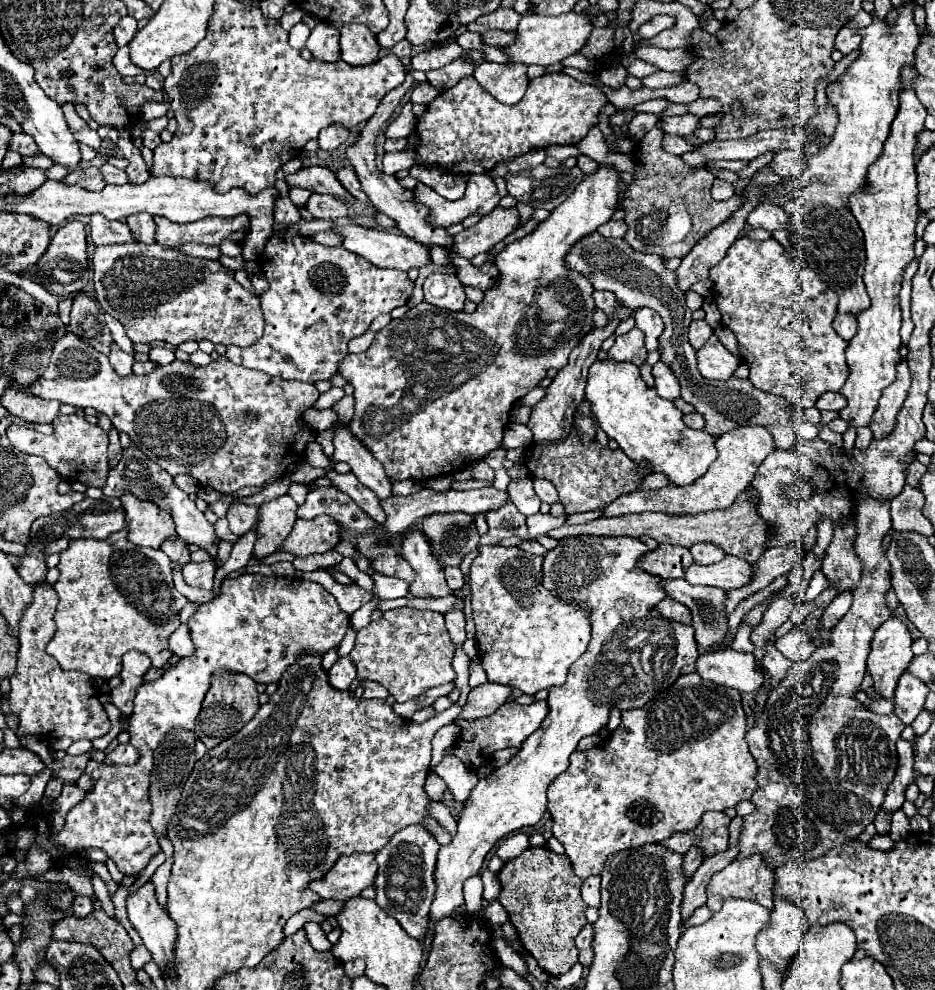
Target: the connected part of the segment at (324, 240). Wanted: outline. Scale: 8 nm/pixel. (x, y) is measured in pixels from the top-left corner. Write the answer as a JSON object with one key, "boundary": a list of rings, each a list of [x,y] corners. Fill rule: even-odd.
{"boundary":[[[334,231],[316,233],[316,235],[312,235],[312,239],[314,239],[316,243],[322,243],[322,245],[340,245],[340,237],[338,237]]]}

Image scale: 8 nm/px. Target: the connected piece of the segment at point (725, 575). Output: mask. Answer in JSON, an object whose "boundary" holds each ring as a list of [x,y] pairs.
{"boundary":[[[726,555],[722,561],[712,565],[692,563],[684,573],[684,579],[692,585],[712,585],[724,591],[746,585],[750,577],[752,577],[752,565],[732,555]]]}

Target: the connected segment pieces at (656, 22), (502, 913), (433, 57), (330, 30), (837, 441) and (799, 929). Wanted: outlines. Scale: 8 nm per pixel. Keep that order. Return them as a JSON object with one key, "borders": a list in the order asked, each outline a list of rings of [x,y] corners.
{"borders":[[[[656,15],[650,21],[646,21],[644,25],[640,25],[638,35],[642,35],[644,39],[650,39],[650,37],[656,37],[662,29],[668,29],[672,25],[674,25],[674,17],[670,17],[670,15]]],[[[500,901],[488,903],[482,911],[484,911],[484,915],[486,915],[488,921],[496,921],[496,923],[506,923],[508,921],[508,913],[506,913],[506,909],[502,909]]],[[[450,39],[450,41],[442,41],[438,43],[436,47],[430,47],[430,49],[424,49],[420,53],[416,53],[412,57],[412,69],[420,69],[420,71],[432,71],[432,69],[440,69],[448,63],[452,63],[454,59],[458,57],[464,57],[467,55],[469,58],[482,61],[483,54],[480,51],[466,51],[458,45],[456,39]]],[[[318,23],[308,41],[306,41],[306,49],[314,55],[314,59],[318,61],[328,61],[334,63],[340,59],[340,31],[334,25],[328,23]]],[[[824,427],[824,429],[818,433],[818,437],[820,437],[822,441],[826,441],[826,443],[830,443],[830,445],[838,447],[838,449],[842,449],[842,435],[838,435],[838,433],[830,431],[828,427]]],[[[776,895],[770,923],[756,935],[756,949],[784,973],[792,955],[800,949],[800,939],[808,927],[810,923],[804,911],[794,901]]]]}

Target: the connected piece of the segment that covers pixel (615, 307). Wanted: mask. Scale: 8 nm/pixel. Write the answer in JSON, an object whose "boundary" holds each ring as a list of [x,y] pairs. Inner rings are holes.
{"boundary":[[[596,291],[594,299],[596,299],[596,307],[606,313],[608,321],[612,321],[612,317],[620,317],[620,323],[622,323],[622,321],[626,321],[634,313],[632,309],[620,305],[616,295],[610,293],[610,291]]]}

